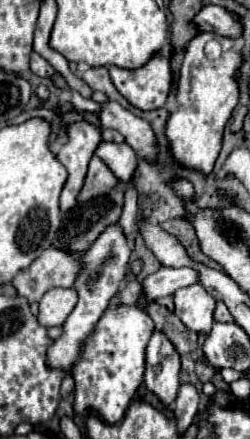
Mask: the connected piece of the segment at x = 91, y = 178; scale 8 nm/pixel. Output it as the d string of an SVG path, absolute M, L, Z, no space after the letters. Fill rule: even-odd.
M95 155L89 163L89 173L85 177L85 185L79 193L79 201L91 201L99 195L109 193L117 187L117 177L111 173L111 169Z

